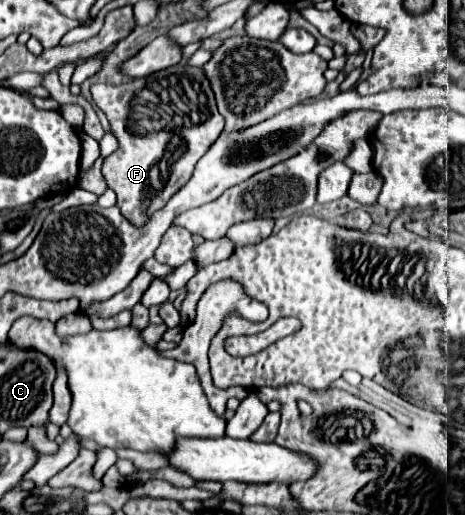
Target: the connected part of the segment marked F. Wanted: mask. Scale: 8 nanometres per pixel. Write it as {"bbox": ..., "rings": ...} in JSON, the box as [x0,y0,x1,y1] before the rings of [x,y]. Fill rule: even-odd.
{"bbox":[92,62,224,226],"rings":[[[182,62],[178,64],[178,72],[176,68],[166,68],[144,78],[134,78],[120,86],[92,86],[92,98],[106,114],[112,134],[118,140],[118,150],[106,158],[102,174],[108,182],[108,188],[112,188],[118,196],[116,206],[130,222],[134,222],[134,226],[144,226],[146,218],[166,206],[166,202],[190,180],[196,162],[208,152],[208,148],[224,130],[224,118],[216,108],[210,82],[198,80],[200,96],[186,98],[186,90],[182,90],[184,80],[180,74],[186,72],[186,68],[194,70],[194,80],[206,78],[204,70]],[[174,76],[178,76],[176,82],[180,84],[180,92],[176,92]],[[164,154],[166,174],[160,170]]]}

